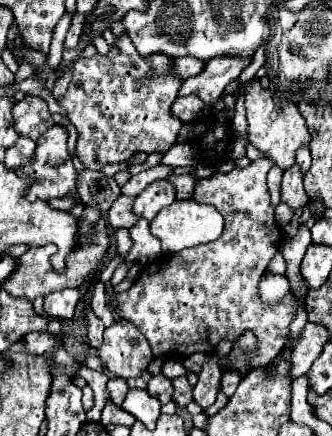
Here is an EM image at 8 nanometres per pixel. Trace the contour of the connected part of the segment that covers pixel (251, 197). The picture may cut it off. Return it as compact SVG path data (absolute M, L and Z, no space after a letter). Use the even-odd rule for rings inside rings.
M263 157L245 169L201 179L195 185L193 199L215 205L225 219L223 235L213 243L159 257L141 271L127 291L111 299L111 305L121 309L123 319L141 329L153 355L189 357L197 351L211 353L221 337L233 341L245 329L251 329L259 341L259 357L251 367L261 367L281 353L295 313L293 294L289 292L277 305L265 305L257 295L259 279L281 247L283 237L269 203L267 173L271 167L271 159Z

